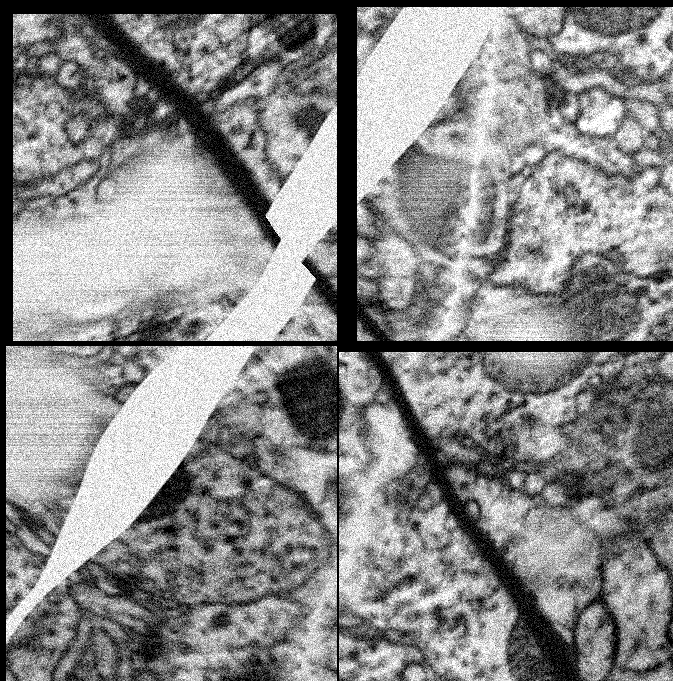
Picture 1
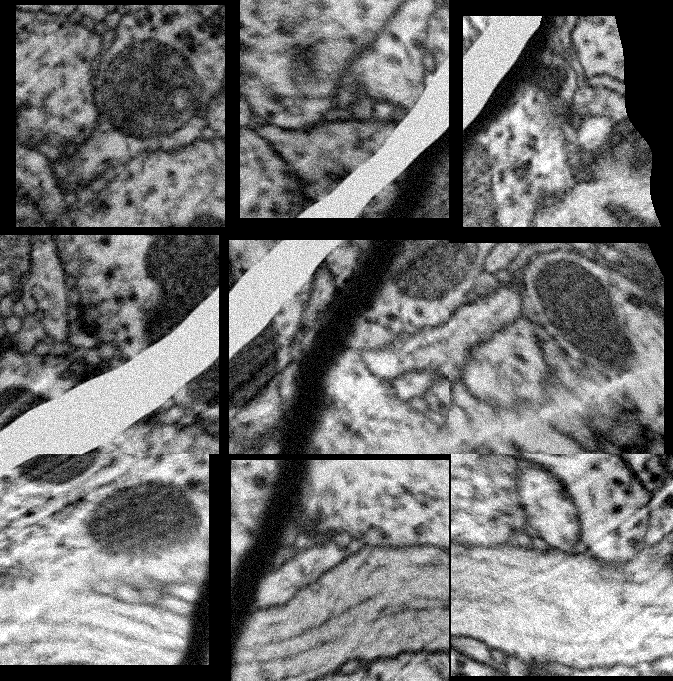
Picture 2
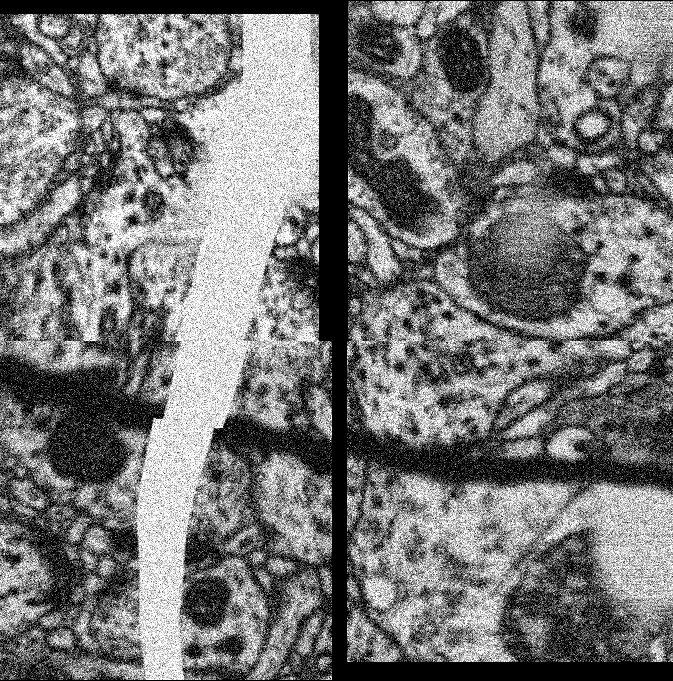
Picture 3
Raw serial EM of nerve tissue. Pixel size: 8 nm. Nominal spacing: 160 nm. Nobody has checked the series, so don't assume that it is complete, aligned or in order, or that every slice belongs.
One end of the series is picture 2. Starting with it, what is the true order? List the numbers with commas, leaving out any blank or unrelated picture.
2, 1, 3

